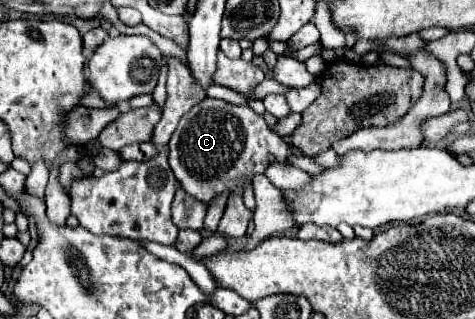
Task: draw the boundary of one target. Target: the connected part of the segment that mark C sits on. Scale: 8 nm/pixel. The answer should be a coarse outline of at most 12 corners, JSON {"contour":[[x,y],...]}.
{"contour":[[205,98],[169,140],[169,166],[207,204],[289,144],[247,104]]}

